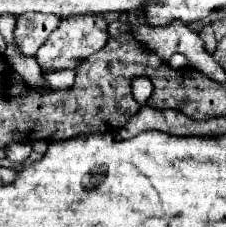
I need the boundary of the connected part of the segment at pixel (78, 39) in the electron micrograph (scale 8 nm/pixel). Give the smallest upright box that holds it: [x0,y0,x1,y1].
[35,16,107,72]

